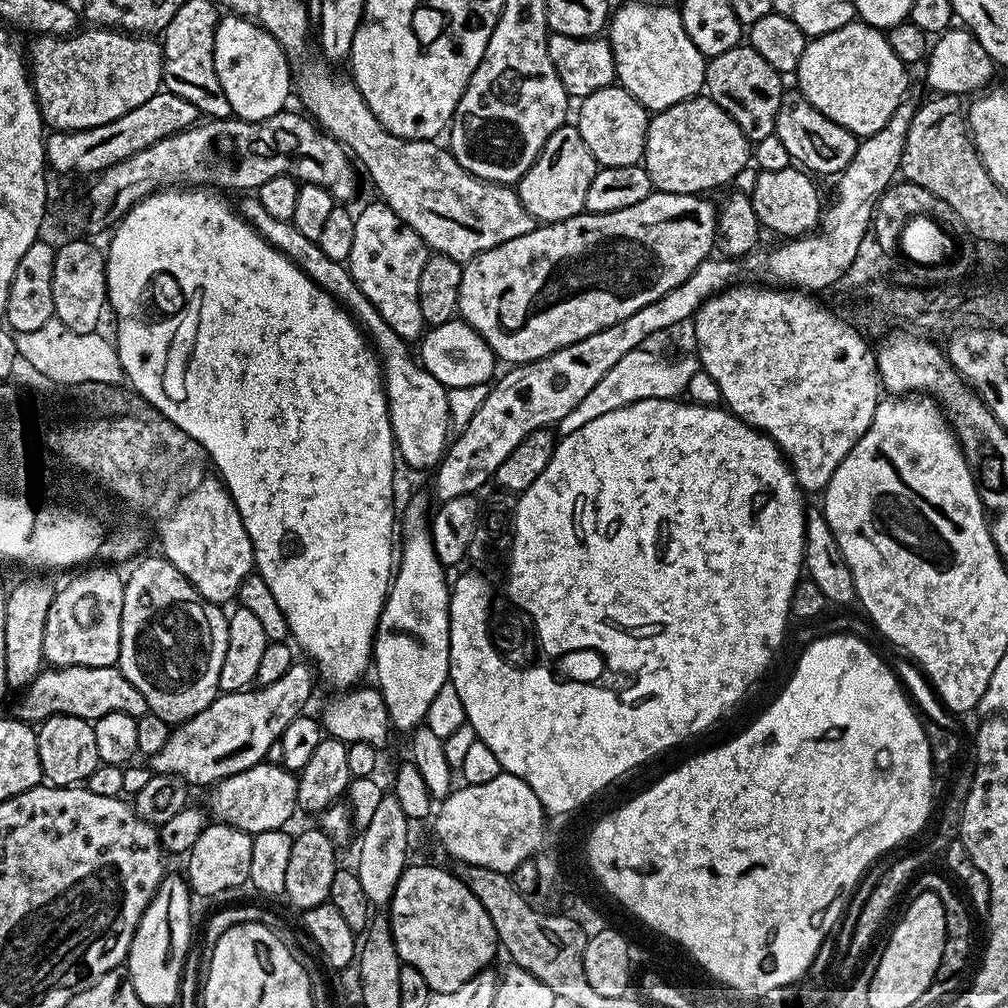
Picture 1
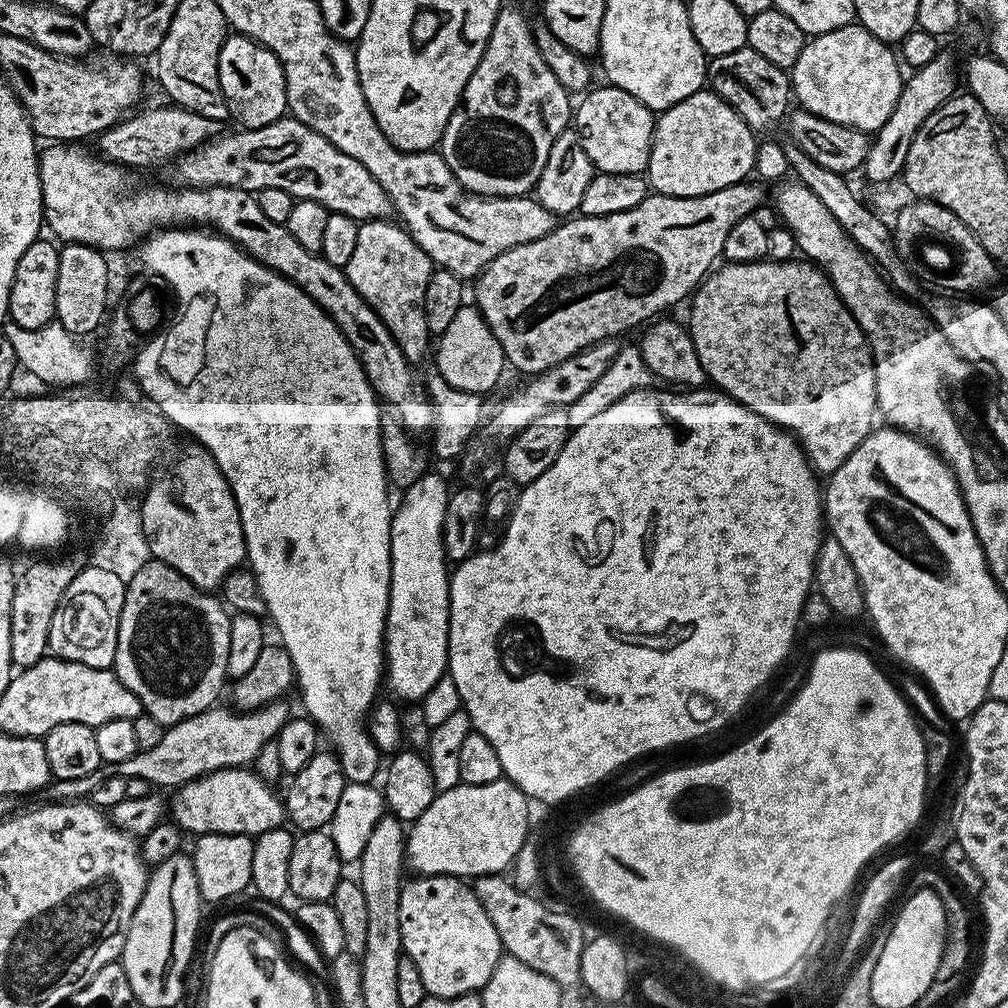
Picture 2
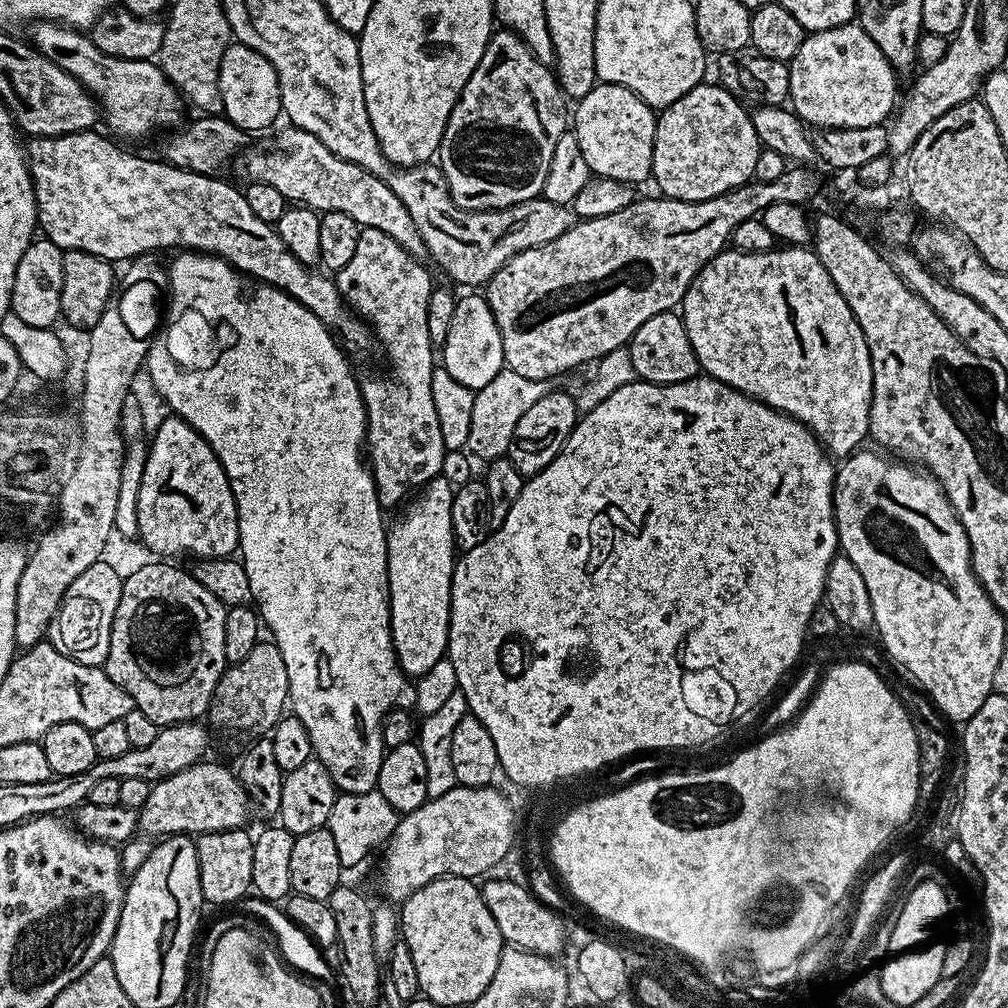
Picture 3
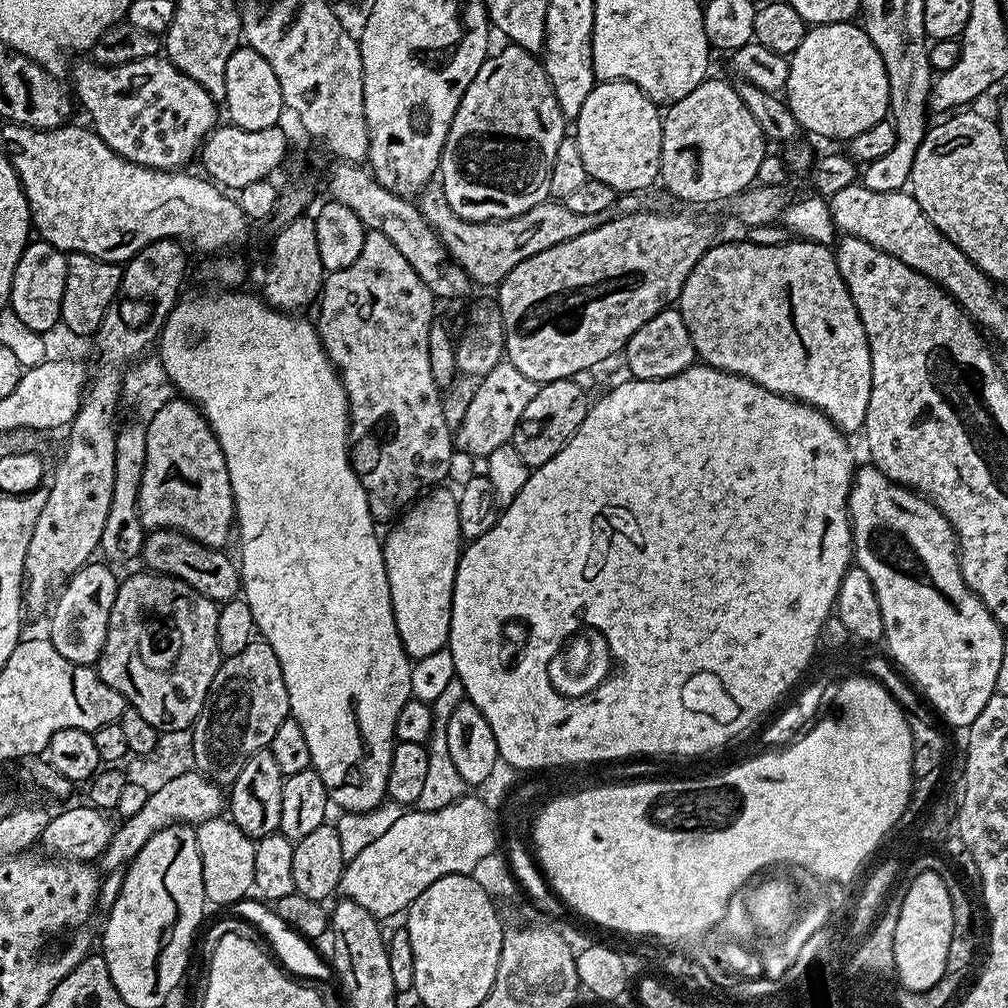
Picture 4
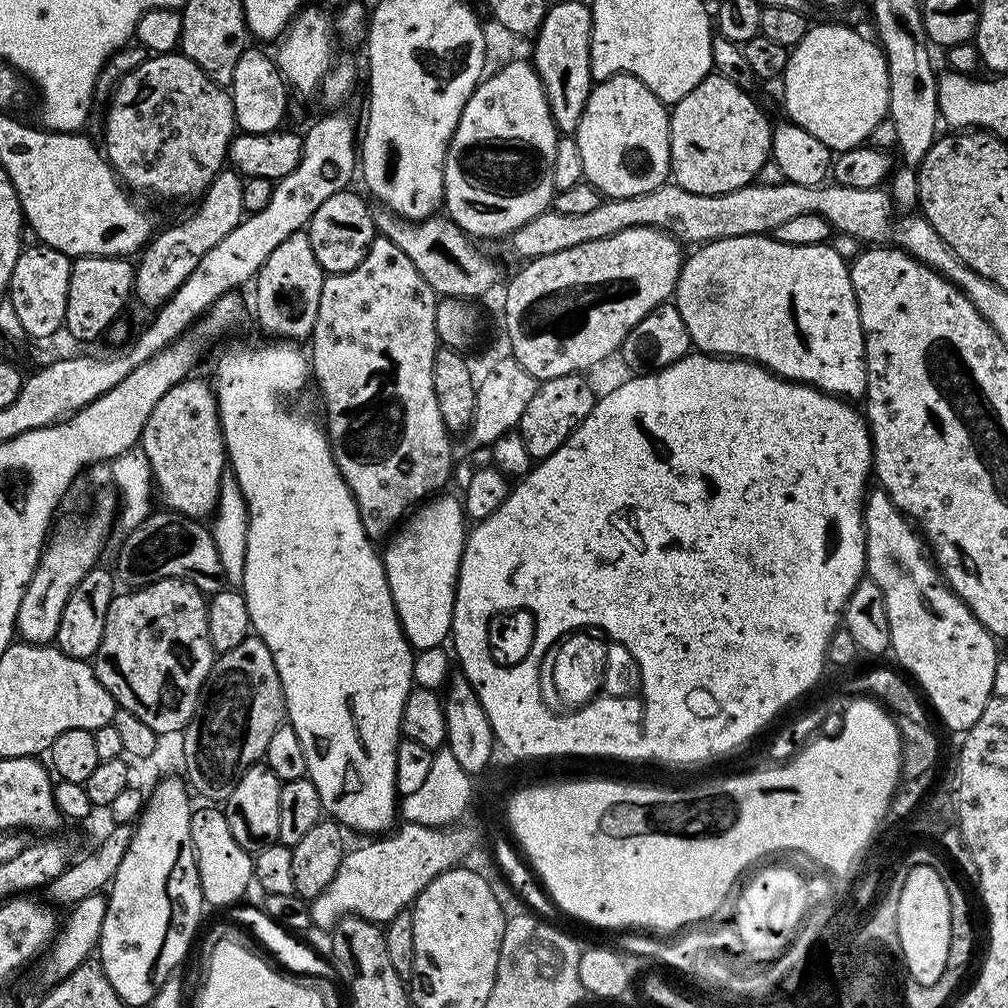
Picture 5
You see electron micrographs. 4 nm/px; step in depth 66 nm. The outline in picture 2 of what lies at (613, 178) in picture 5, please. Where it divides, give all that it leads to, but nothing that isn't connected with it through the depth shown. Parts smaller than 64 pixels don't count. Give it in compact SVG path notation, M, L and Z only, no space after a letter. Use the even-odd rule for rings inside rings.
M593 87L583 97L585 100L575 105L574 131L582 142L582 150L586 150L593 169L610 174L643 173L652 149L654 113L626 90L603 87Z

